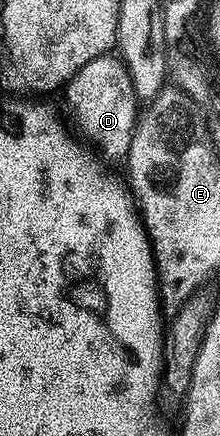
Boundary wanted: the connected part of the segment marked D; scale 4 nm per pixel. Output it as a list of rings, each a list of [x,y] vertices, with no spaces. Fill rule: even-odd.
[[[106,53],[90,60],[68,81],[64,93],[66,108],[79,132],[108,159],[125,159],[131,148],[134,129],[137,128],[140,102],[132,86],[131,75],[121,59],[117,55]]]

